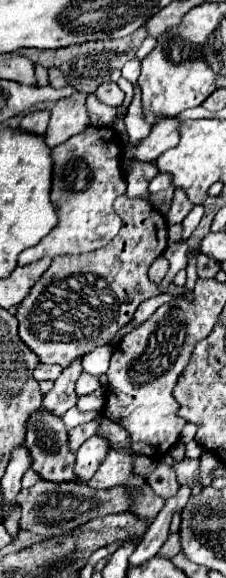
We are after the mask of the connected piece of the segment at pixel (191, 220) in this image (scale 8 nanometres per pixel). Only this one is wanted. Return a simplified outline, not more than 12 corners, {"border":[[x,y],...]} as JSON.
{"border":[[194,205],[182,222],[183,240],[199,225],[204,206]]}

